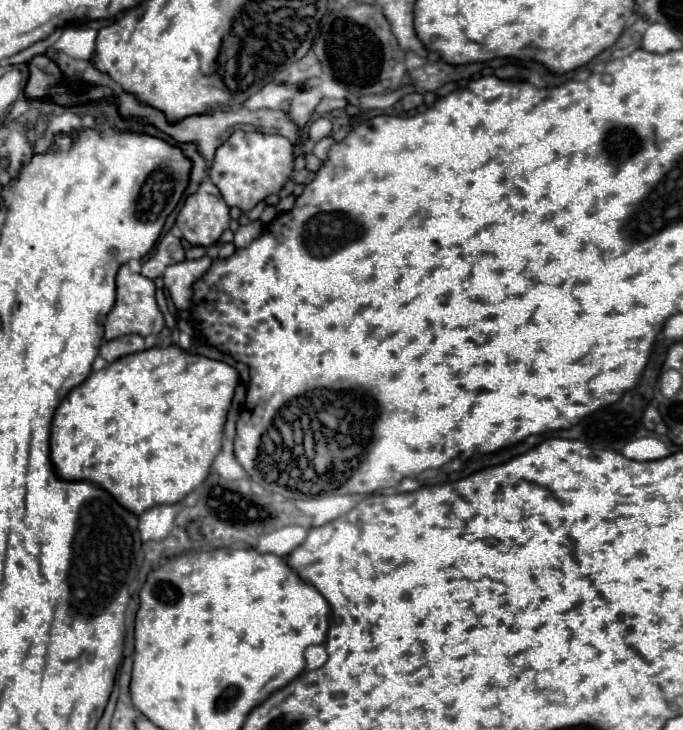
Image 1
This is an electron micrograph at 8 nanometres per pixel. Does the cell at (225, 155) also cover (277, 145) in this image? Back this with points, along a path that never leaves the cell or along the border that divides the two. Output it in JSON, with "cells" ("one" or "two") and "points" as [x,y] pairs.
{"cells":"one","points":[[250,169],[254,154]]}

